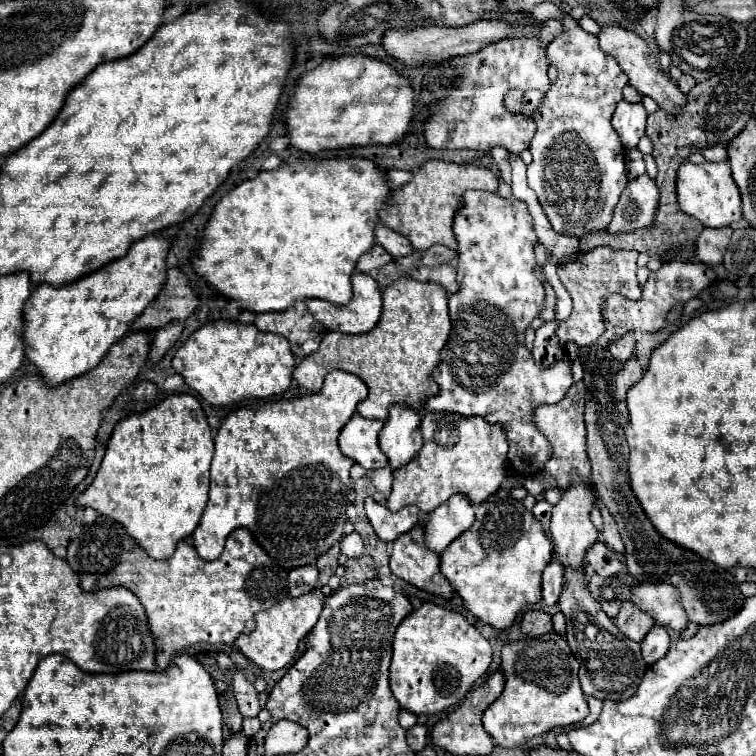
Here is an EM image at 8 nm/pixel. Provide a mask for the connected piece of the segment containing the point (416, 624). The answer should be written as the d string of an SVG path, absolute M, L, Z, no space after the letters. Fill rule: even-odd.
M427 601L419 609L415 609L411 615L407 615L397 627L395 641L393 641L391 677L389 677L391 691L399 701L399 705L415 715L439 713L463 701L469 689L473 689L473 685L481 679L481 675L487 673L489 665L491 665L491 645L475 629L475 625L471 625L461 613L445 609L433 601Z

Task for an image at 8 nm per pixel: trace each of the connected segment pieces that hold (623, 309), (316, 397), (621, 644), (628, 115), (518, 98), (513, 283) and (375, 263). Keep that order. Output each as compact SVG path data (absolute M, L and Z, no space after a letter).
M667 261L659 271L653 271L643 285L643 297L639 301L631 301L623 295L611 295L605 299L601 305L603 309L603 319L613 325L615 335L613 341L623 337L627 331L657 331L663 327L665 315L669 309L679 303L679 301L689 301L697 297L701 289L705 289L713 279L713 271L705 263L693 263L693 261Z
M331 371L319 393L307 393L295 399L263 401L227 415L215 435L215 455L211 461L211 491L203 517L193 531L193 545L205 561L223 553L225 539L231 531L247 527L263 543L263 549L283 569L315 563L339 537L351 505L349 469L353 461L337 447L343 425L353 417L357 403L367 397L367 385L347 371Z
M565 571L565 593L561 593L559 611L567 619L565 637L569 641L569 647L573 649L573 655L581 665L579 681L583 693L611 701L629 699L635 693L637 685L641 683L647 665L641 657L639 643L627 639L615 627L613 619L607 617L601 605L589 595L585 571Z
M619 101L617 109L613 113L613 127L621 137L621 143L627 149L637 147L641 135L645 133L645 121L647 121L647 109L643 103L629 103Z
M517 91L507 93L507 97L505 97L505 105L507 105L509 111L513 111L513 113L521 113L521 103L523 103L523 93L517 93Z
M465 193L463 207L457 211L453 221L453 233L457 237L457 281L461 289L449 297L451 313L451 335L441 351L441 363L433 371L433 379L439 385L439 393L429 397L425 411L451 411L463 417L479 415L489 423L501 423L509 443L509 463L517 473L535 475L543 469L551 457L553 447L549 439L535 425L535 409L547 403L557 403L565 397L571 379L571 365L559 361L553 367L537 367L531 353L525 349L525 329L539 315L543 305L545 287L533 275L535 253L533 245L537 235L533 231L531 215L523 201L515 197L499 197L495 193Z
M375 245L371 251L367 251L367 253L363 253L363 255L359 257L359 261L357 261L357 271L361 271L361 273L371 273L373 269L379 269L379 267L387 265L391 259L393 259L393 257L391 257L385 249L381 249L381 245Z

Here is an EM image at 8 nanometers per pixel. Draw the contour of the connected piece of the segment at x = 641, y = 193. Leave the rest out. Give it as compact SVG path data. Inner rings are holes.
M641 175L633 179L621 193L621 199L613 211L613 219L607 231L619 233L645 227L653 221L657 207L659 207L659 189L649 175Z

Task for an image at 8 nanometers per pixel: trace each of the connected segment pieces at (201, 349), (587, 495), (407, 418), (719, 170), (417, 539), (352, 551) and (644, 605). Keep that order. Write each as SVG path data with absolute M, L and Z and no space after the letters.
M213 321L197 329L175 353L173 367L211 405L233 405L243 399L265 399L289 389L295 359L289 341L277 333L263 333L255 325Z
M573 485L573 489L565 491L561 501L553 507L553 517L551 517L549 529L553 535L553 547L557 549L555 557L565 569L585 569L587 567L585 553L599 537L595 525L589 519L589 513L593 509L593 499L595 499L595 495L591 489L585 489L585 485Z
M393 405L389 409L389 419L379 433L379 447L389 457L391 469L407 465L419 453L423 445L419 423L421 415L409 407Z
M683 161L677 169L677 199L679 209L683 213L689 213L691 217L697 217L705 227L725 227L743 219L741 193L731 177L731 167L727 161L705 161L701 165Z
M417 525L409 533L403 533L395 539L389 567L397 577L423 591L435 593L443 599L455 597L453 585L443 577L439 569L439 553L433 553L425 545L423 525Z
M349 533L345 535L343 543L341 543L341 553L347 557L361 557L363 555L363 541L357 533Z
M641 583L635 587L631 601L639 609L645 609L661 625L669 625L675 631L683 631L687 625L685 611L681 609L677 591L665 583Z

